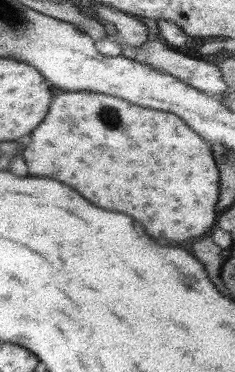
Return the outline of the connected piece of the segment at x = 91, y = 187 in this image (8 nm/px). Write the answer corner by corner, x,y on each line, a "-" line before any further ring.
61,93
53,97
47,117
31,133
31,143
21,155
27,161
31,175
63,181
87,197
87,201
103,209
135,217
139,223
143,223
151,237
165,237
169,241
183,243
183,239
195,239
209,233
215,225
219,199
219,171
215,159
209,145
173,113
143,109
120,97
104,93

